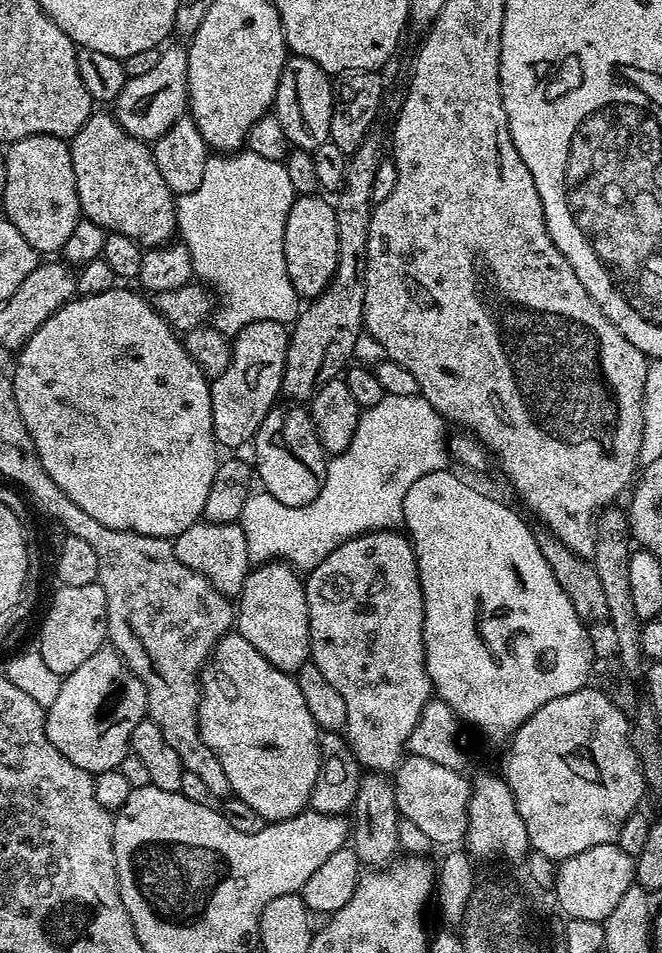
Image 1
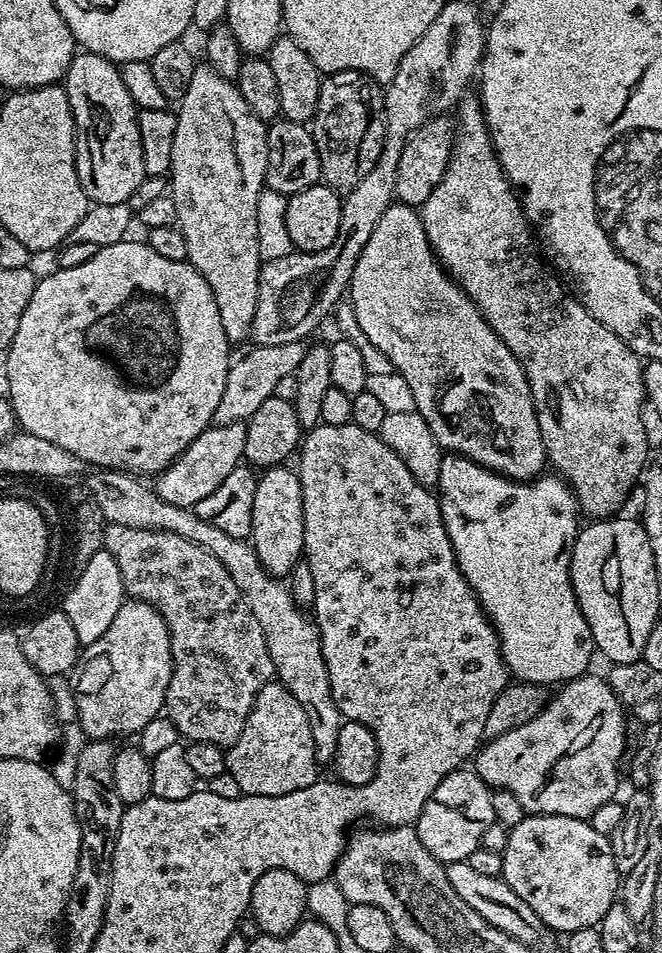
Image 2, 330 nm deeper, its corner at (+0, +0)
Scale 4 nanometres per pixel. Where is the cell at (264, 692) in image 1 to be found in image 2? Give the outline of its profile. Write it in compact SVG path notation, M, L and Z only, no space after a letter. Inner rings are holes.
M269 682L258 690L254 698L254 706L246 718L246 726L232 747L226 752L226 771L234 776L241 793L245 796L281 796L294 790L302 790L315 784L318 761L314 750L314 734L310 734L310 721L306 718L306 710L302 710L302 702L286 690L279 682Z

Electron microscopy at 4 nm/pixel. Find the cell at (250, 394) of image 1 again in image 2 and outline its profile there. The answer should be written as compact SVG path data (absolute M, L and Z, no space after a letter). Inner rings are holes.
M243 423L209 426L179 458L155 477L156 493L174 506L195 509L202 498L222 486L222 481L230 475L230 470L241 467L246 446L246 430Z

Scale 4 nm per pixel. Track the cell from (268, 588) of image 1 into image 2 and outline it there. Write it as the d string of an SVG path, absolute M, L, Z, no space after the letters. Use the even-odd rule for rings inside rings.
M288 466L266 468L259 473L254 490L254 522L250 537L258 562L271 576L287 577L304 551L304 507L299 475Z

